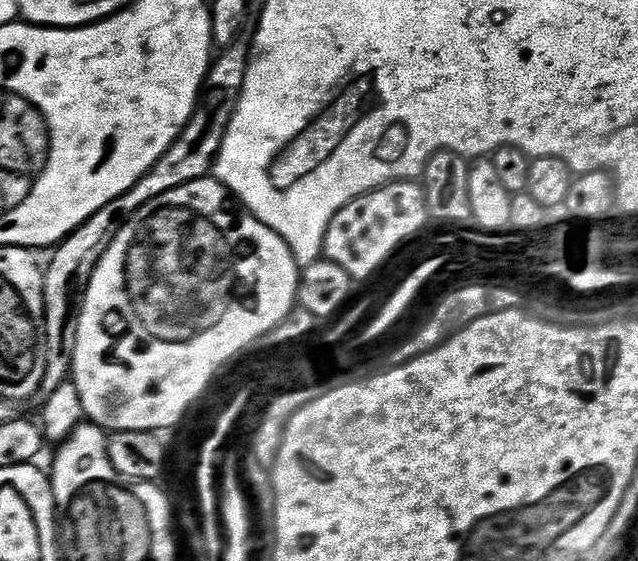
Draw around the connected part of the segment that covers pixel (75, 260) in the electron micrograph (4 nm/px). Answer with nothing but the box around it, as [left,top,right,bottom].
[36,44,250,402]

